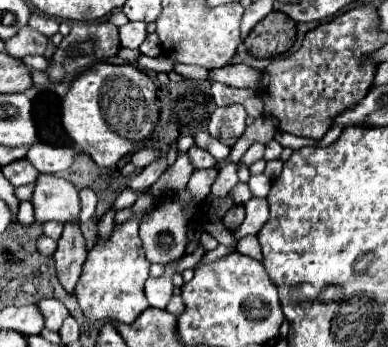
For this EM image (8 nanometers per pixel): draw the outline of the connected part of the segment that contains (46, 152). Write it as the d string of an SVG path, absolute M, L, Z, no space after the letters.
M36 143L28 149L26 159L36 167L38 173L62 173L72 165L74 149L70 147L52 147L46 143Z

